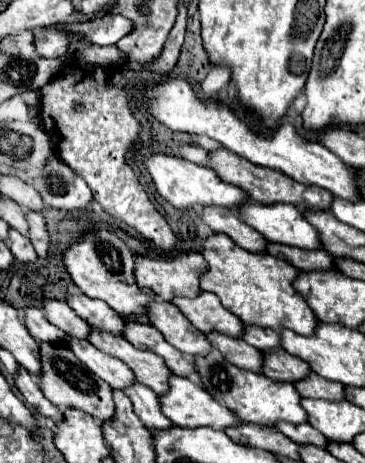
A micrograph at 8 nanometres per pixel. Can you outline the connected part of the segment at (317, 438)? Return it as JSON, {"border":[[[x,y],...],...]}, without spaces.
{"border":[[[303,423],[303,425],[277,425],[277,429],[287,435],[291,441],[295,441],[297,445],[303,445],[303,443],[311,443],[311,445],[317,445],[317,447],[327,447],[327,439],[323,433],[319,433],[315,427],[311,427],[309,423]]]}

